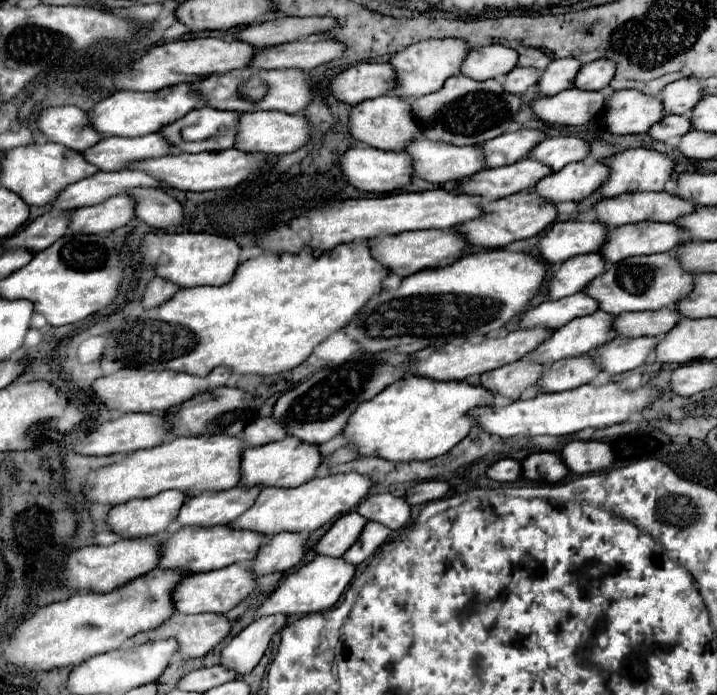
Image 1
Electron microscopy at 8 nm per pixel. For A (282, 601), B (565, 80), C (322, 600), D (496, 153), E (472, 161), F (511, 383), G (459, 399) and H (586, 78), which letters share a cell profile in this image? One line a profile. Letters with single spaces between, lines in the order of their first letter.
A C
B
D
E
F
G
H

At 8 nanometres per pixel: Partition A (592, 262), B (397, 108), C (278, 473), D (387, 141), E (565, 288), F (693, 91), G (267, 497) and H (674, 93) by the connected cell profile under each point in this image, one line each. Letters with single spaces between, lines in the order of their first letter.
A E
B D
C
F H
G

